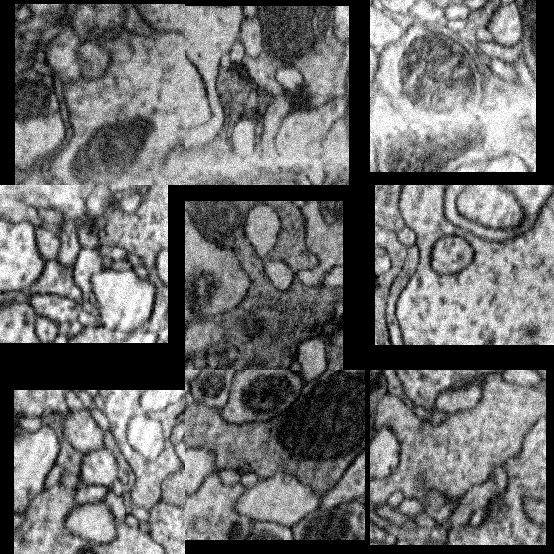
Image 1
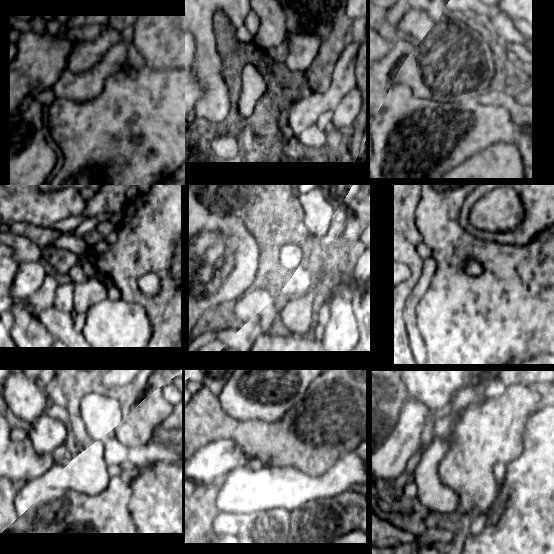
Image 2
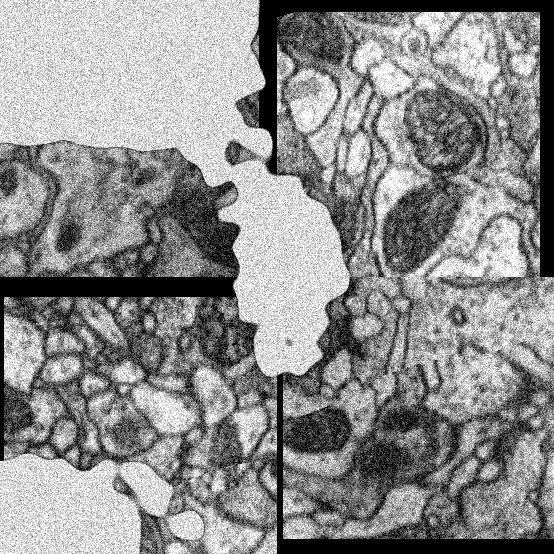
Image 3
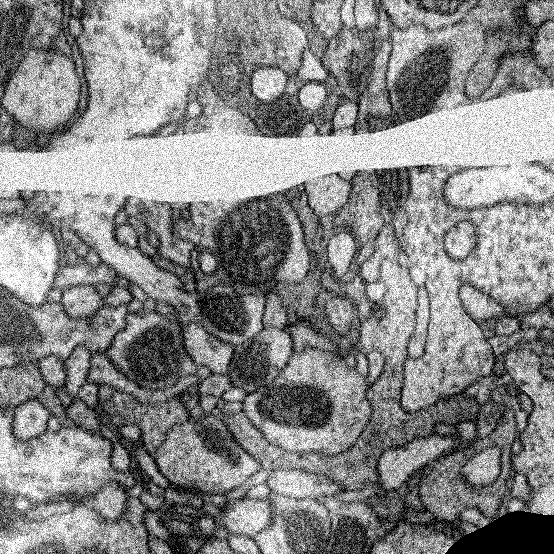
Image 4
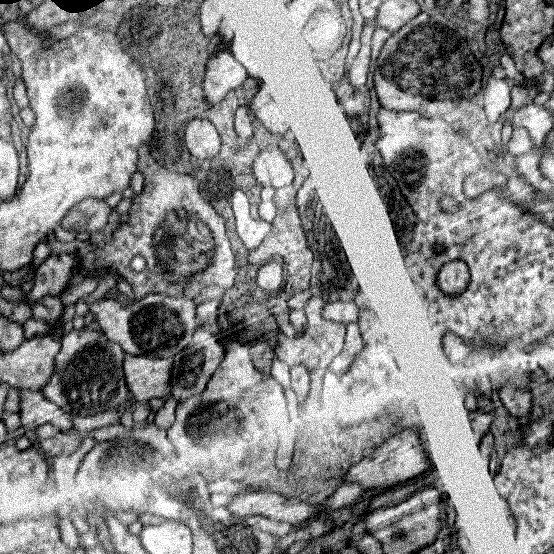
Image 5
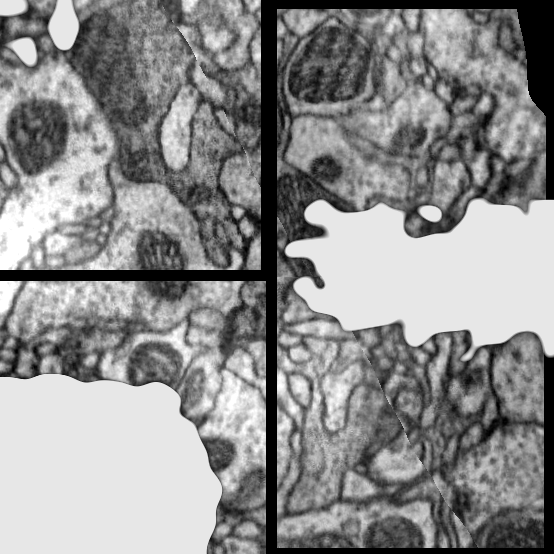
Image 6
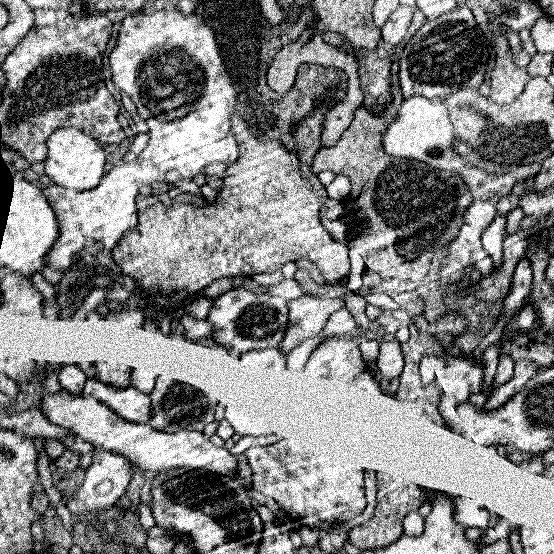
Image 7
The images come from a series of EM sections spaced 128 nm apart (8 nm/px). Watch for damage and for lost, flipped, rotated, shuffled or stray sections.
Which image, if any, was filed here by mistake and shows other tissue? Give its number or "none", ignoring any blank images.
none

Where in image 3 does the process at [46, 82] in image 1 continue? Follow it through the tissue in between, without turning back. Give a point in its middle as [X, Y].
[9, 201]

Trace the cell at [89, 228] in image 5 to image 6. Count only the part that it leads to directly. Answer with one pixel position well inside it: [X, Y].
[54, 244]

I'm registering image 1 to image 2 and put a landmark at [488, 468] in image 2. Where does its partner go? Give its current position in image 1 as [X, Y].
[475, 470]

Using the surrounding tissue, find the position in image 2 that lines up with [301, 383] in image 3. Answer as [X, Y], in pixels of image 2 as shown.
[296, 319]

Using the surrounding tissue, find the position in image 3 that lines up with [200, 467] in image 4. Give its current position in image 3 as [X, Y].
[210, 538]

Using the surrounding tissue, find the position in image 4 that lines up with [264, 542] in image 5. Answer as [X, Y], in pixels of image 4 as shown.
[329, 525]

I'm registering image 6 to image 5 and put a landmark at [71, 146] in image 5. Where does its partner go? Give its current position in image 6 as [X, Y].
[41, 179]

